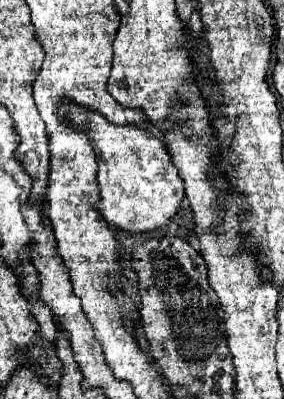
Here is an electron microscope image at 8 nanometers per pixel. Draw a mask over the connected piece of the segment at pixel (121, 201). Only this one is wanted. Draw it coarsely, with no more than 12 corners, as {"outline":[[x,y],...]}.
{"outline":[[70,102],[60,114],[94,146],[96,208],[108,224],[154,232],[184,182],[162,140]]}

